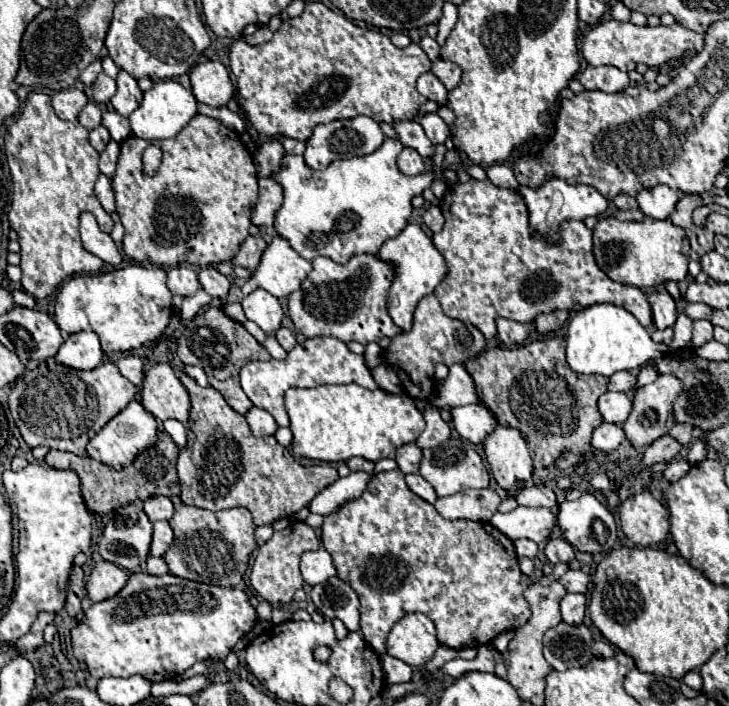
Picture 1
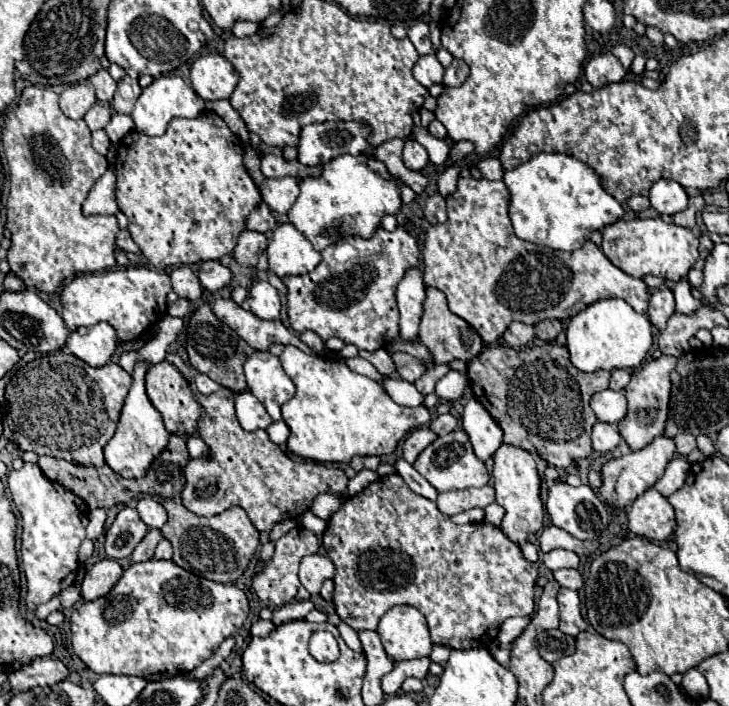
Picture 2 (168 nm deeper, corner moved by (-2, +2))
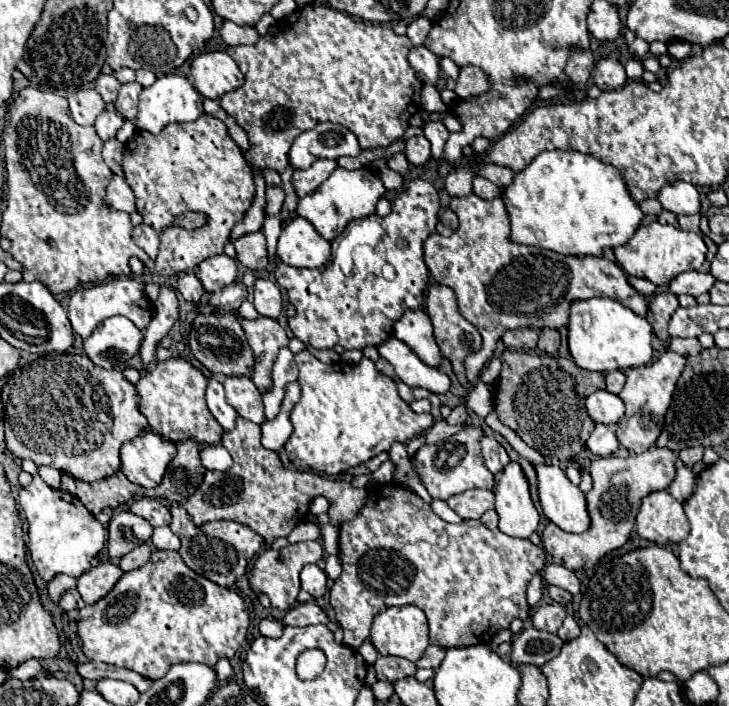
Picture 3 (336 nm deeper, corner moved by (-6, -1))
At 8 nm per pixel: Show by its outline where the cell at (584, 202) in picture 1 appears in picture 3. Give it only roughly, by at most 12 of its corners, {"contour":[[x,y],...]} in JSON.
{"contour":[[540,152],[504,188],[514,242],[600,256],[644,218],[618,170]]}

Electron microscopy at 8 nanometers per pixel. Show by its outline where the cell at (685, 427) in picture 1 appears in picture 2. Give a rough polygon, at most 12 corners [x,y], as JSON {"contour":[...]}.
{"contour":[[690,433],[674,437],[676,451],[688,455],[696,449],[696,439]]}

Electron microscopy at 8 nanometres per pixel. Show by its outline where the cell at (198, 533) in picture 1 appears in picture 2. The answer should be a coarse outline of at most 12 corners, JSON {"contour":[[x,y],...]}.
{"contour":[[166,499],[174,563],[234,583],[258,551],[240,507],[198,517]]}

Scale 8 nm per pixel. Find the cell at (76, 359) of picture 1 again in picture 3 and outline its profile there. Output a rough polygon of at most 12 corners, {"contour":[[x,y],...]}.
{"contour":[[124,316],[106,318],[84,340],[100,368],[126,364],[142,332]]}

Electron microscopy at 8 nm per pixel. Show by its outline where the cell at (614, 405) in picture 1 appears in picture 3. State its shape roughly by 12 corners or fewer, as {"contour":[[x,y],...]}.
{"contour":[[606,390],[590,394],[586,408],[600,424],[624,416],[620,396]]}

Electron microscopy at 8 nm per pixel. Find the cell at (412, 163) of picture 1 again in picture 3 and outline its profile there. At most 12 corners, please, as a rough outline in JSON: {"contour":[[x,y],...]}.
{"contour":[[424,136],[406,142],[406,158],[422,166],[430,158],[430,142]]}

